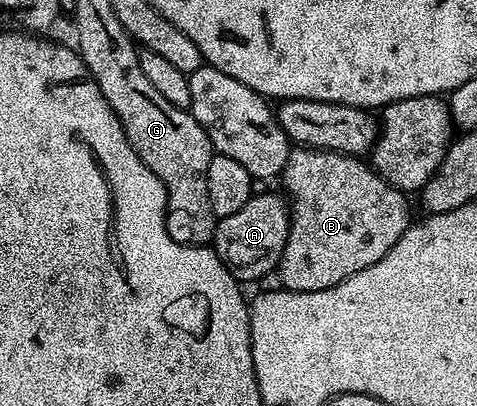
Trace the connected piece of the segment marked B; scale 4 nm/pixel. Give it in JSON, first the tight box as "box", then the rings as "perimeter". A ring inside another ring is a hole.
{"box":[277,146,413,291],"perimeter":[[[296,146],[283,170],[282,183],[291,209],[291,224],[277,270],[288,291],[329,289],[353,277],[353,273],[369,269],[373,261],[381,261],[381,257],[385,257],[385,253],[397,245],[413,222],[411,211],[407,208],[408,196],[392,183],[386,183],[370,162],[353,155]]]}

